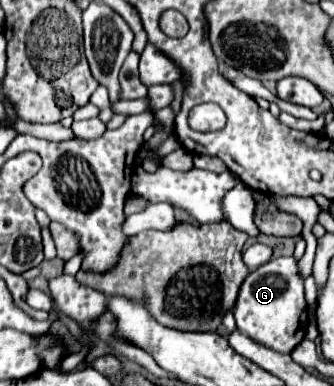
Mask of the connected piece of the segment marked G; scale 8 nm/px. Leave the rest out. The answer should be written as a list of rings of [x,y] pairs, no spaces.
[[[292,255],[278,257],[252,271],[240,287],[234,319],[238,331],[244,331],[244,335],[256,339],[256,343],[264,343],[264,347],[272,347],[276,353],[290,355],[306,337],[308,327],[308,303],[304,299],[304,279],[298,269],[298,259]]]

